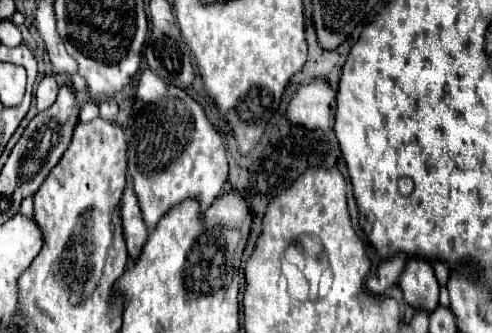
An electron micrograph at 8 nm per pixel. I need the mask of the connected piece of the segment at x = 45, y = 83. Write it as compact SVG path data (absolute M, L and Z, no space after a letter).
M45 76L39 82L37 92L35 92L35 102L37 102L37 110L39 112L45 112L45 110L49 110L53 106L57 90L59 90L59 86L57 86L57 82L55 82L53 76Z

